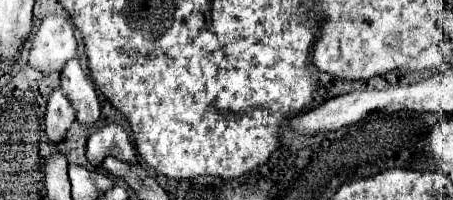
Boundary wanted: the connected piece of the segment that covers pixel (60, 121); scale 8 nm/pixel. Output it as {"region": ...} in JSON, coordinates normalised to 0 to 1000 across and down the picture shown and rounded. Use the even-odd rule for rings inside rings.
{"region":[[[130,440],[117,450],[108,520],[104,520],[104,570],[99,570],[104,710],[108,720],[135,710],[161,610],[166,610],[166,550],[161,550],[157,510],[139,480],[139,460]]]}

